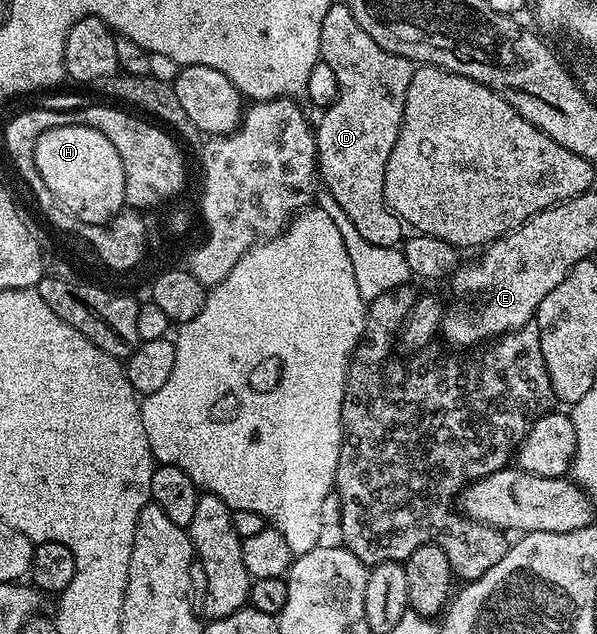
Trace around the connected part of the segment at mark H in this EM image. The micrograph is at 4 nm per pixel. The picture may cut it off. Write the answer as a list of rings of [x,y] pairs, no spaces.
[[[62,125],[58,129],[46,129],[42,137],[38,137],[38,145],[34,145],[34,165],[38,165],[38,173],[42,181],[46,181],[46,189],[50,189],[52,198],[59,201],[60,206],[68,212],[76,223],[104,225],[125,210],[126,173],[122,157],[118,157],[118,149],[110,145],[98,129],[90,129],[86,125]]]

